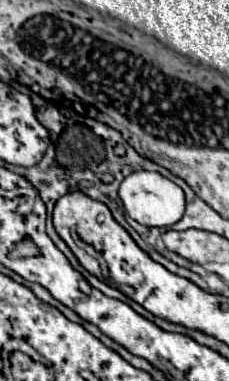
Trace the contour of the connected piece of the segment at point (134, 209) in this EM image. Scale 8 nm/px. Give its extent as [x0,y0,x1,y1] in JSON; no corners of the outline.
[119,171,185,227]

